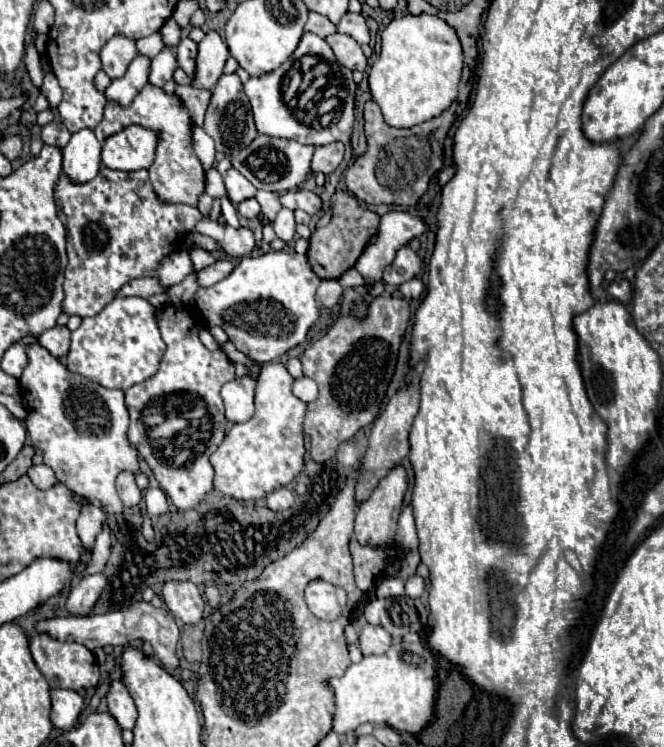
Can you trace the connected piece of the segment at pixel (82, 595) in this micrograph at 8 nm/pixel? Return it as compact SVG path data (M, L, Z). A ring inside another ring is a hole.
M85 575L77 585L73 585L67 597L67 611L71 615L87 615L95 607L101 591L105 589L105 575Z

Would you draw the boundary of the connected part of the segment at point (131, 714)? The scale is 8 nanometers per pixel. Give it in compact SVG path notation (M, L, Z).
M121 681L111 683L107 703L109 703L109 711L113 713L113 717L121 725L121 729L133 729L135 727L137 709L135 709L135 703L133 703L127 687Z

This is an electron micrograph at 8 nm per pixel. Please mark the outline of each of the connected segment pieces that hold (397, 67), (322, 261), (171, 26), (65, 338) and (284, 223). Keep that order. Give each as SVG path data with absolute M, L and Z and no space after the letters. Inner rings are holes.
M421 13L393 19L381 33L381 53L369 71L369 89L391 127L415 127L443 113L455 99L463 51L455 29L441 17Z
M337 193L333 197L331 221L323 229L317 229L309 239L307 259L309 259L315 275L321 279L339 279L347 269L351 269L355 265L355 261L363 253L363 249L367 247L369 237L375 233L377 233L377 213L365 211L349 195Z
M171 17L171 19L161 27L161 33L163 33L163 41L165 41L165 45L175 47L175 45L179 43L183 31L181 31L181 27L177 25L177 21Z
M53 327L45 331L41 337L37 337L37 343L45 347L53 357L65 357L65 351L69 351L69 335L71 331L67 327Z
M281 209L277 213L277 219L273 223L273 229L277 233L279 239L283 239L285 243L289 243L295 237L295 219L293 219L293 211L291 209Z

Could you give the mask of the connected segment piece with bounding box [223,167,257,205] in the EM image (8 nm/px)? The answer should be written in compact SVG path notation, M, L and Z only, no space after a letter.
M233 167L223 175L223 181L225 181L225 187L227 187L227 197L231 199L233 205L239 205L241 201L257 195L257 189Z

